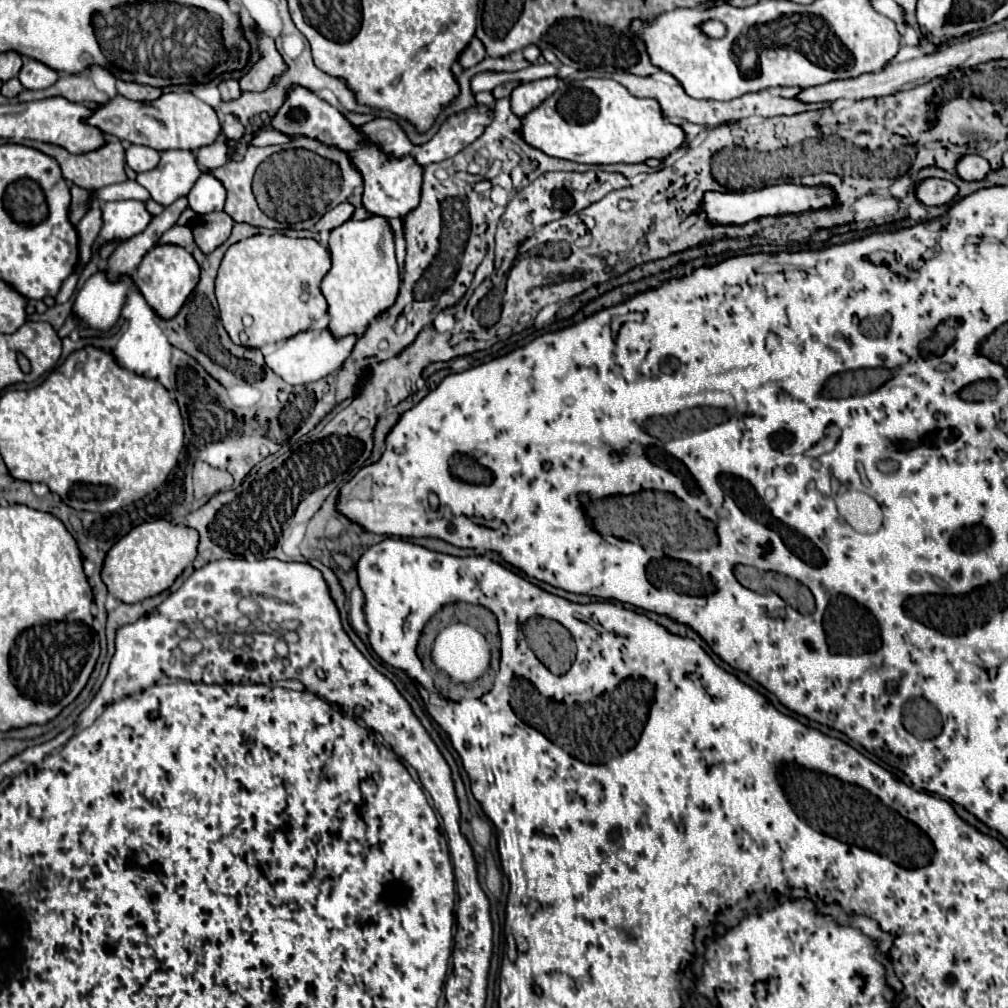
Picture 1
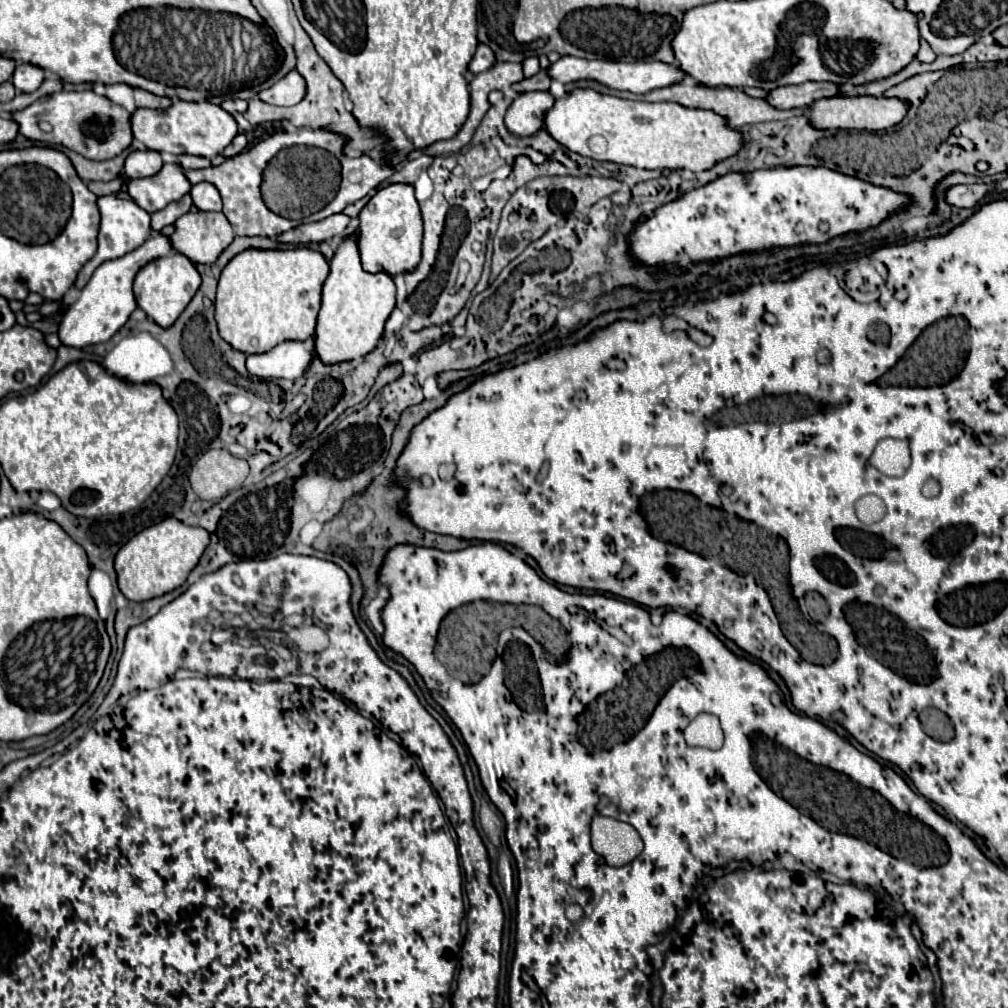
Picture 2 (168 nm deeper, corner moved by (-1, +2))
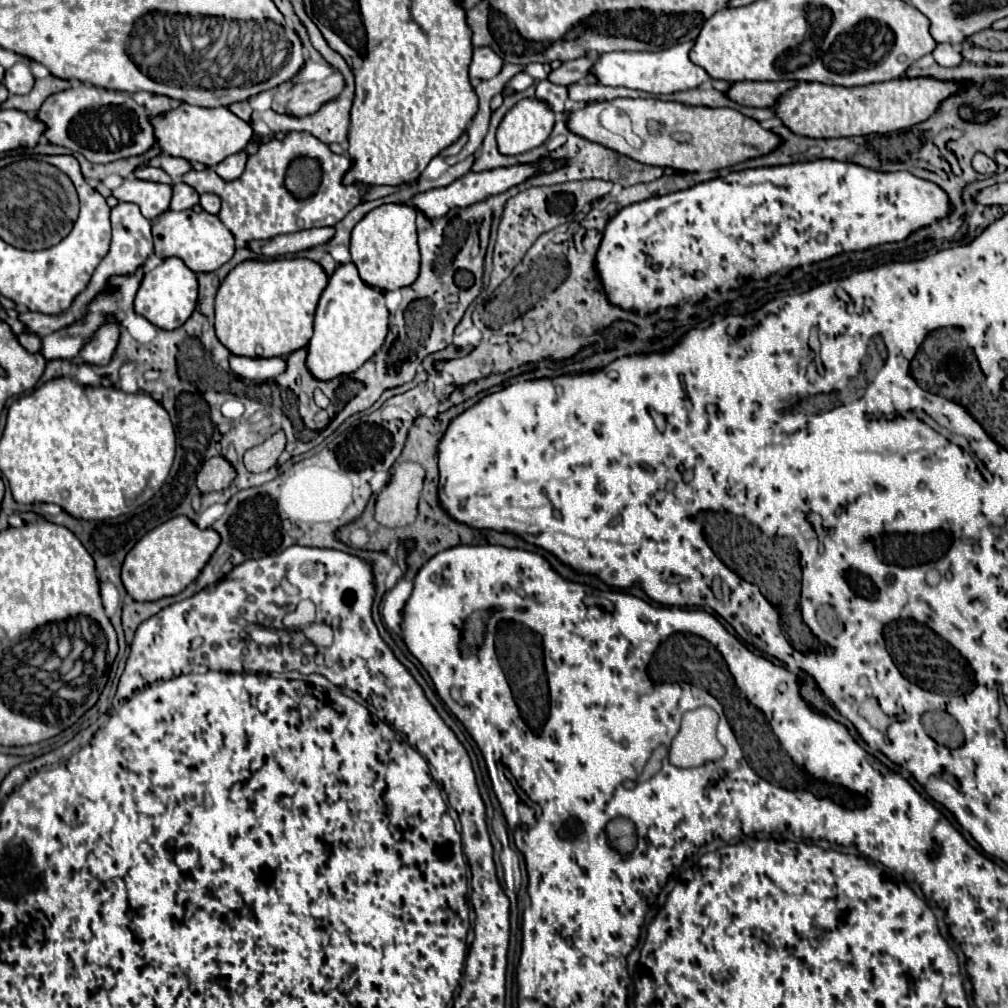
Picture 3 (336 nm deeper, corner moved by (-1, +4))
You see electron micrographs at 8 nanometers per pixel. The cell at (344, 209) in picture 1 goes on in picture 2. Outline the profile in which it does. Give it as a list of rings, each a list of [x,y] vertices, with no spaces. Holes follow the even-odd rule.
[[[332,214],[324,220],[312,222],[312,224],[300,224],[280,236],[282,242],[298,246],[298,244],[308,244],[308,242],[326,242],[332,240],[334,236],[340,236],[344,228],[348,226],[350,218],[346,214]]]

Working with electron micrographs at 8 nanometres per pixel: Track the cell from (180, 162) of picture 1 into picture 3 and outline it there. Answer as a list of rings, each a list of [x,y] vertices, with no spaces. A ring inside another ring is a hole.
[[[124,180],[124,184],[116,188],[112,194],[120,202],[136,204],[144,218],[154,220],[156,216],[168,210],[172,186],[146,182],[146,180]]]

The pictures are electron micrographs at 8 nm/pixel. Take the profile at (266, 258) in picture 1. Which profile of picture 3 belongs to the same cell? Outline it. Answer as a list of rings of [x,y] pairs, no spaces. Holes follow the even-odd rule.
[[[294,258],[294,260],[270,260],[270,262],[258,262],[248,260],[238,264],[226,280],[220,284],[216,294],[216,336],[218,340],[230,350],[230,354],[236,356],[248,356],[256,358],[258,350],[262,358],[274,358],[274,356],[288,356],[294,350],[304,348],[312,338],[312,322],[316,304],[328,284],[328,278],[324,270],[306,258]]]

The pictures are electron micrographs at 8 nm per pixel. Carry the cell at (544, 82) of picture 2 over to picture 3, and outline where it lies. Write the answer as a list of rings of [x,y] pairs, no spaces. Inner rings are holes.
[[[576,58],[576,60],[568,60],[564,62],[560,68],[552,70],[548,80],[554,82],[554,84],[576,84],[580,80],[584,80],[588,76],[588,68],[592,68],[592,58]]]

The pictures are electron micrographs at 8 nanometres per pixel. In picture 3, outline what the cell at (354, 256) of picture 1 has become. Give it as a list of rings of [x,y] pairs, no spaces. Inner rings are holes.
[[[342,264],[328,280],[328,286],[318,302],[314,318],[314,336],[308,344],[308,358],[306,358],[308,370],[312,372],[312,376],[316,376],[316,380],[332,380],[342,374],[352,374],[366,360],[374,356],[374,352],[384,344],[386,334],[388,334],[388,308],[384,304],[384,292],[362,282],[354,264]]]

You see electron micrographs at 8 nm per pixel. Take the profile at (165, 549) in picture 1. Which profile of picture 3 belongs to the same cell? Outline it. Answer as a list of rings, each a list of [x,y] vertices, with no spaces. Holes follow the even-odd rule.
[[[176,516],[148,532],[126,556],[122,564],[122,582],[126,592],[138,602],[154,602],[182,592],[200,576],[204,564],[220,544],[220,534],[212,528],[200,530],[186,516]]]

